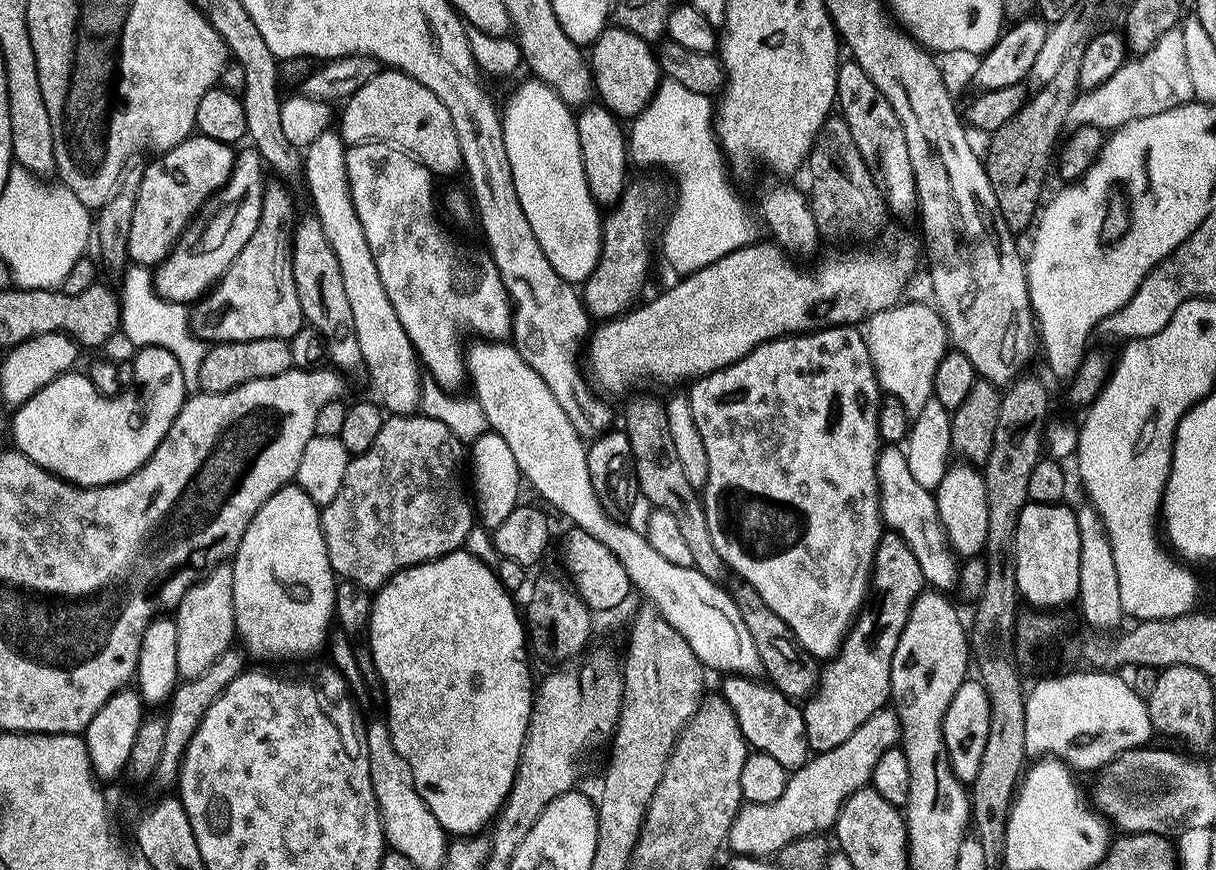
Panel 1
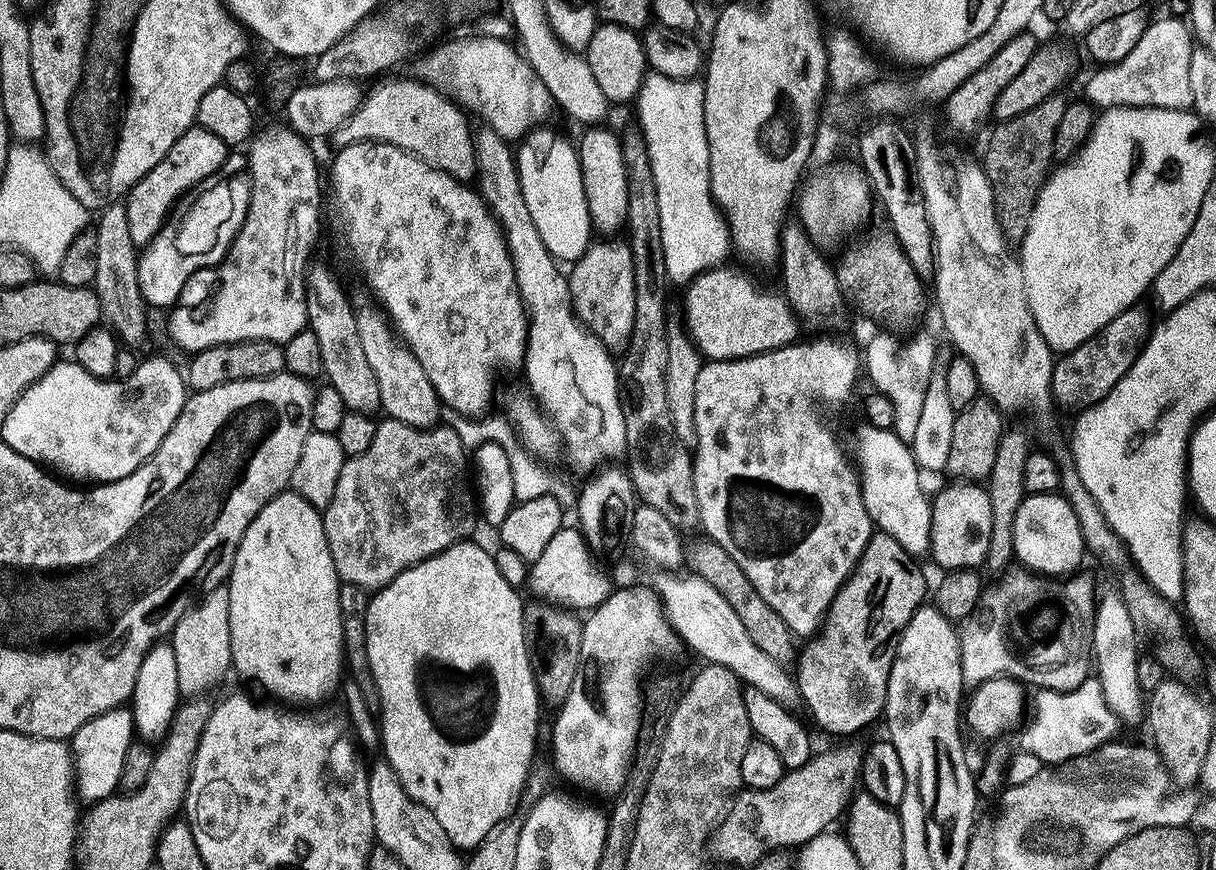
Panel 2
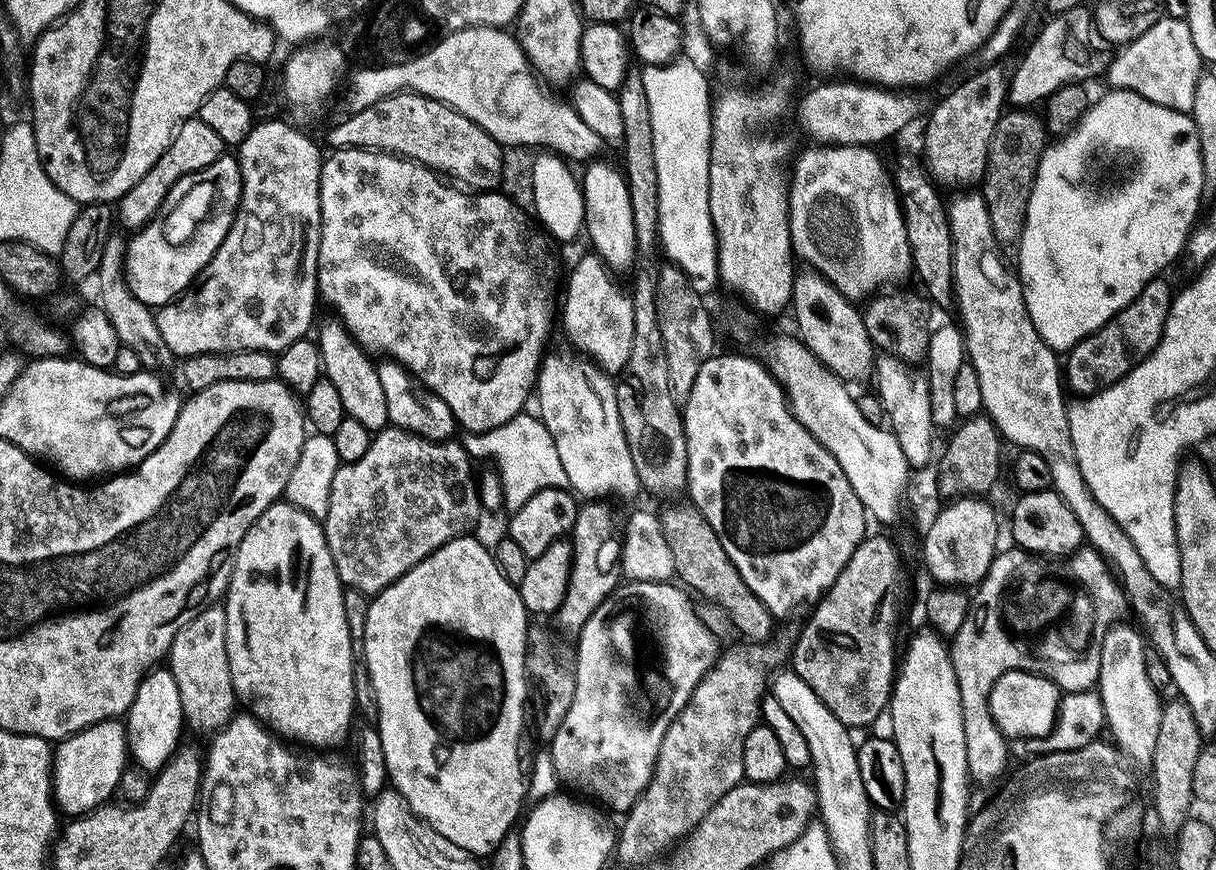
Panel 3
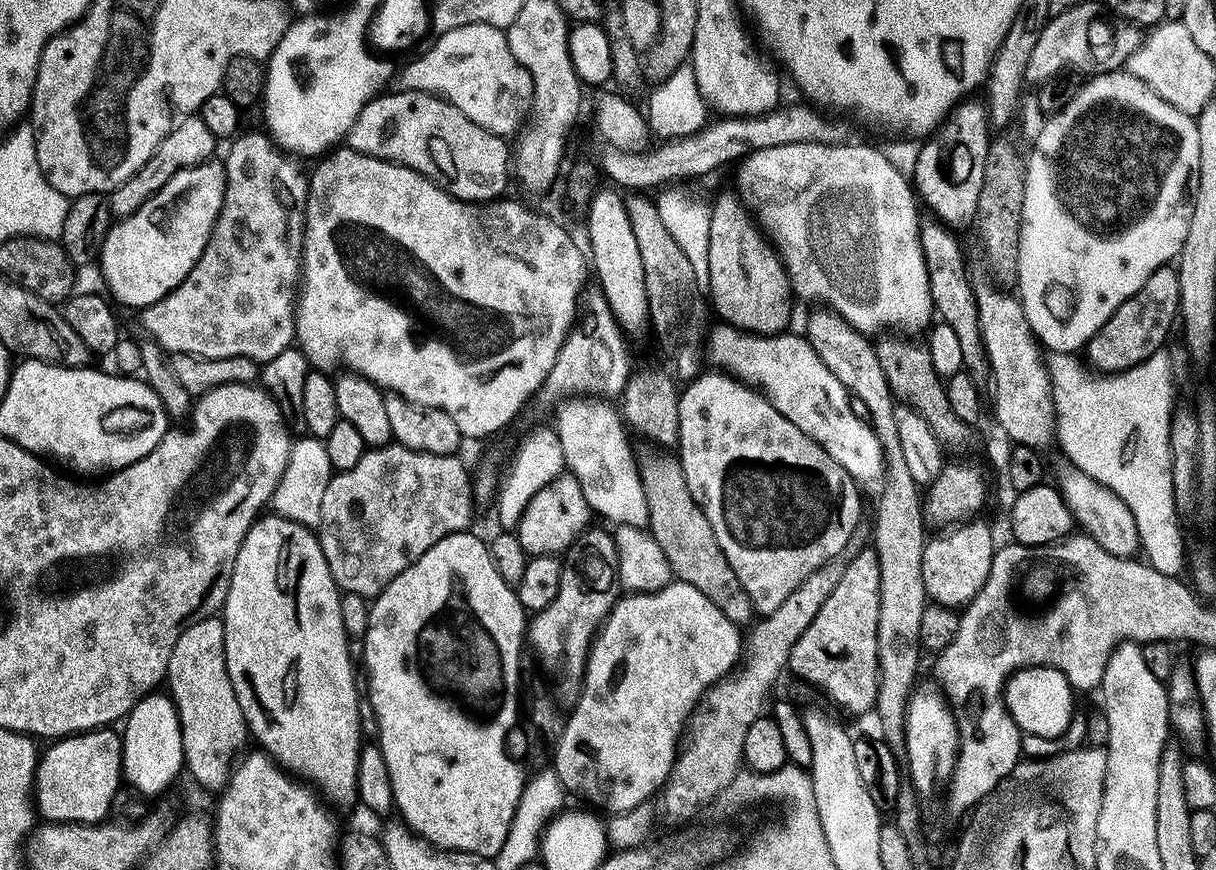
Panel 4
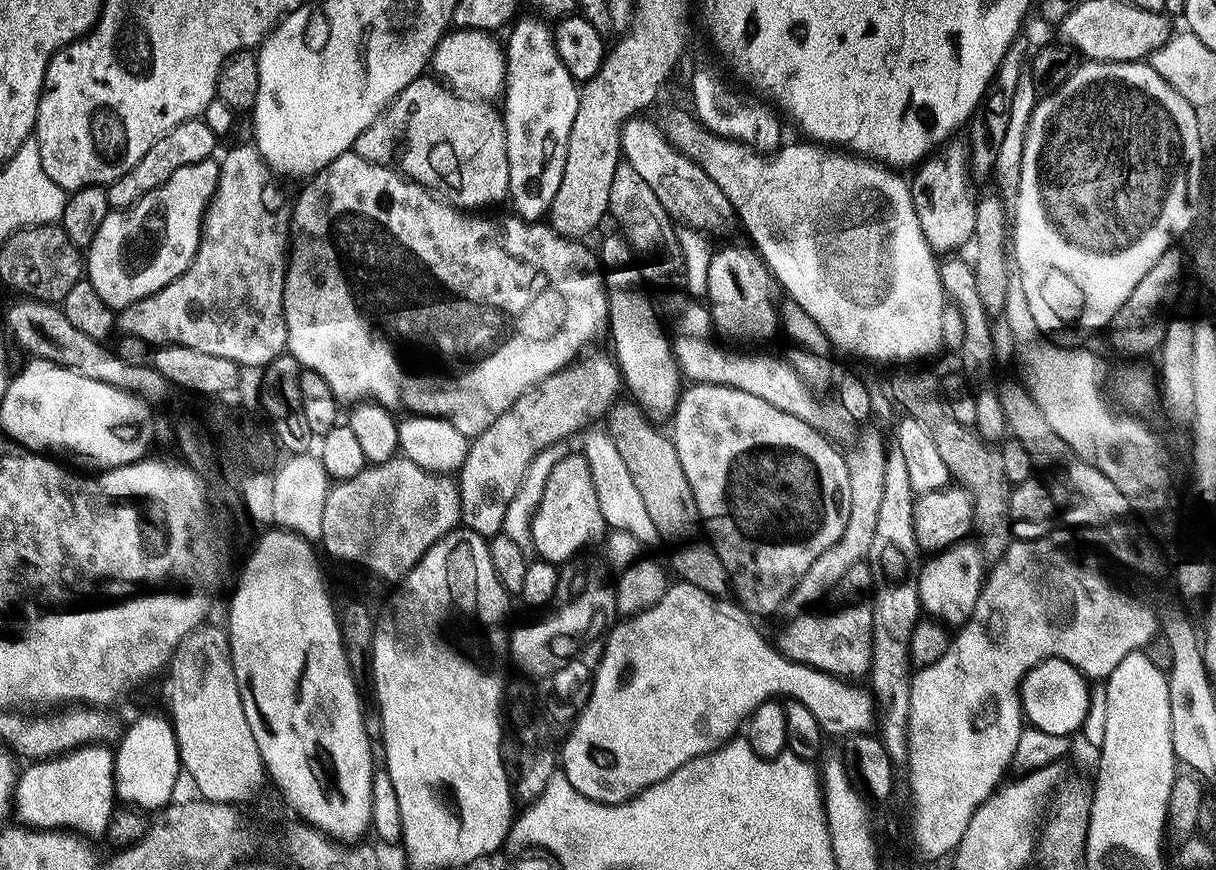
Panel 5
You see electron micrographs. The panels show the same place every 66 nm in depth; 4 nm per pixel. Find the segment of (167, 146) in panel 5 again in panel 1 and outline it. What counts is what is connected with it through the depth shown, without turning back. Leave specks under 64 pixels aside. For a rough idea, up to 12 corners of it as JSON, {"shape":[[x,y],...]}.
{"shape":[[193,134],[143,165],[128,260],[166,259],[230,178],[233,145]]}

